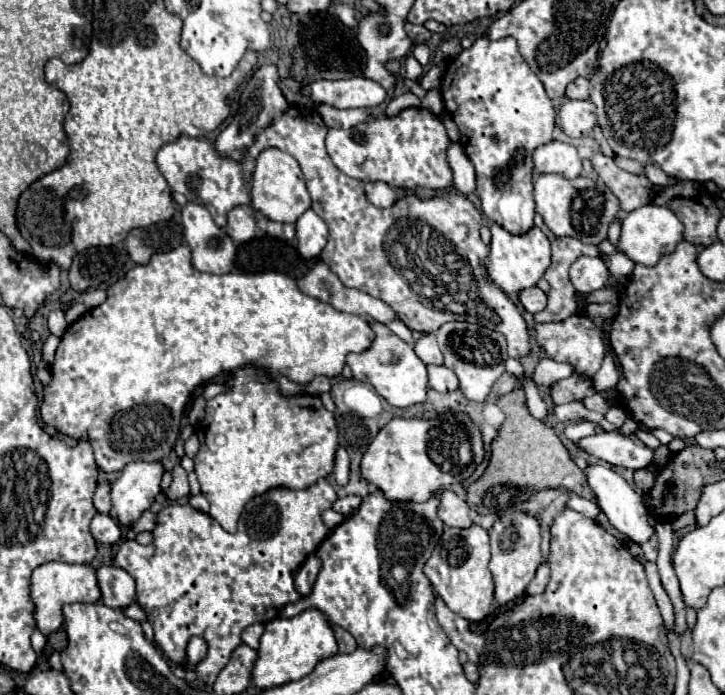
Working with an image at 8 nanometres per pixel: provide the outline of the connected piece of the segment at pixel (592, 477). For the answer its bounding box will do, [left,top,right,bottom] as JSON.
[585,463,655,543]

